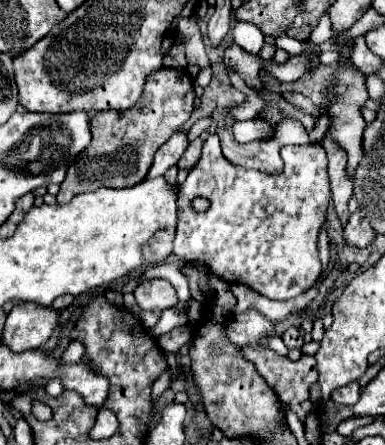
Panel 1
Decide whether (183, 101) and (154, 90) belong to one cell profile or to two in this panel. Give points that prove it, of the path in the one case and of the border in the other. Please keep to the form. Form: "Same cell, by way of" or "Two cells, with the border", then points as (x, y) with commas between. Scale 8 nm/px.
Same cell, by way of (171, 93)

